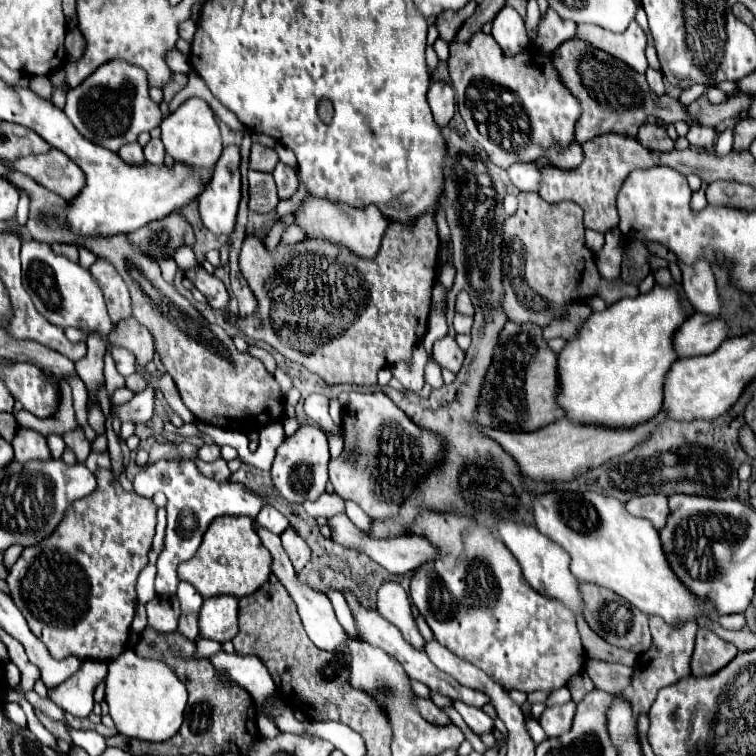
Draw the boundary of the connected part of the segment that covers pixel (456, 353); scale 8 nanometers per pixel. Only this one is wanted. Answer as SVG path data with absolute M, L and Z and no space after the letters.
M445 336L445 338L439 338L435 344L433 344L433 358L443 366L443 368L449 368L451 372L459 372L461 364L463 364L465 358L465 352L457 346L455 338L451 336Z

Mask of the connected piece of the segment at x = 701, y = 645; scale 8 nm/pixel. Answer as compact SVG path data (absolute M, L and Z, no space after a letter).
M699 628L695 638L695 650L691 658L691 674L693 676L711 676L719 672L725 664L729 664L737 656L737 648L731 642L721 640L709 628Z

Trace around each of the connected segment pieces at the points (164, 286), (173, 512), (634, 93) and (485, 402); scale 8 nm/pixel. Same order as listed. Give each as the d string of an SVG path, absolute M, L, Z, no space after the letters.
M15 172L7 176L19 190L25 190L31 196L31 212L27 220L27 228L31 236L39 242L67 242L67 244L83 244L93 254L107 258L115 270L121 274L131 292L131 308L133 316L151 330L155 338L155 350L161 354L161 362L167 374L175 380L179 394L185 406L197 416L201 422L209 422L213 426L221 426L227 430L251 432L269 422L279 420L285 414L285 404L279 394L279 384L265 370L261 360L251 354L241 354L233 340L225 334L225 330L217 324L209 324L195 306L183 298L173 286L169 286L159 270L159 264L149 256L137 252L127 244L125 234L113 238L79 238L69 230L41 226L39 216L45 212L55 214L65 200L57 194L45 190L29 176Z
M161 460L155 464L149 464L145 470L141 470L135 480L133 488L139 496L153 496L157 492L163 492L167 496L167 530L165 530L165 546L157 558L157 574L155 578L155 590L157 594L177 594L179 586L179 574L177 566L191 558L199 544L201 538L211 524L213 518L217 516L227 516L227 514L245 514L255 518L265 504L263 498L257 498L255 494L243 490L241 484L235 482L217 482L213 478L203 476L197 466L189 460Z
M577 36L563 42L553 52L551 58L565 88L581 104L581 118L577 120L577 126L575 126L575 140L579 144L603 132L619 132L619 134L637 136L639 126L645 124L647 118L663 118L665 122L687 120L685 106L681 106L679 100L667 94L657 96L647 86L647 80L643 74L635 72L631 66L613 58L611 54L591 48L587 42L581 42Z
M507 322L497 338L493 362L481 384L477 422L495 430L533 432L561 418L563 410L555 404L557 394L557 354L547 346L537 324Z

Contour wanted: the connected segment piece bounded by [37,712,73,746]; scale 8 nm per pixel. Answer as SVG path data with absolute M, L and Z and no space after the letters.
M37 712L37 716L39 716L41 724L43 724L47 730L51 730L51 734L53 734L55 738L63 738L63 740L67 740L67 742L73 746L71 738L69 738L69 734L67 734L67 728L65 728L61 722L51 722L51 720L47 720L43 714L39 714L39 712Z

